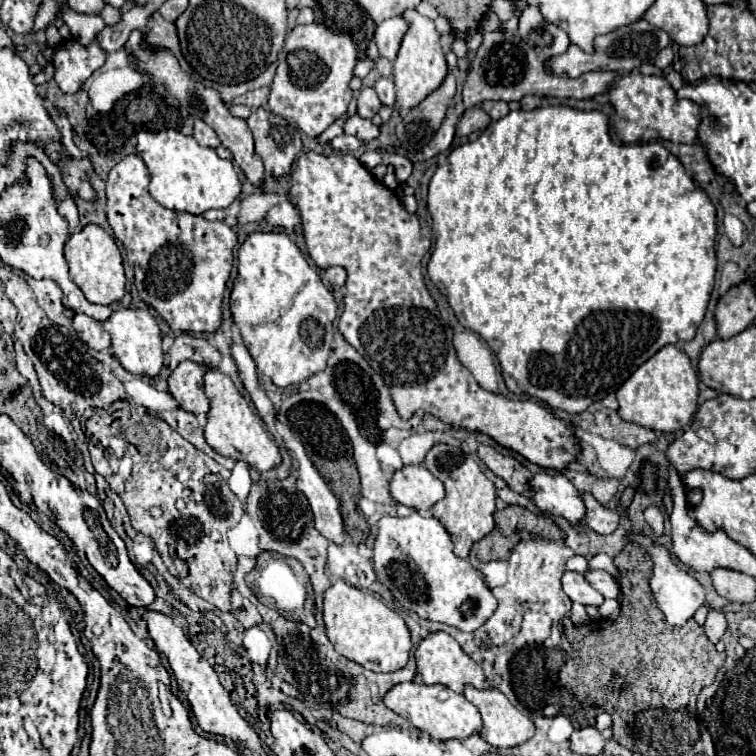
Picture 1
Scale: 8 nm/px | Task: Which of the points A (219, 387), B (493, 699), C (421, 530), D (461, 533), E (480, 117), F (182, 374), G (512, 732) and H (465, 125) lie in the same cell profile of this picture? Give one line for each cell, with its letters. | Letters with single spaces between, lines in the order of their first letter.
A
B G
C
D
E H
F

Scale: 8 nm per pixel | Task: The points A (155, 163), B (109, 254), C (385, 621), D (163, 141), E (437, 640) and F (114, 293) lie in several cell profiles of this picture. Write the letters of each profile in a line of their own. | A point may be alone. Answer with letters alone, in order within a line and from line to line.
A D
B F
C
E

